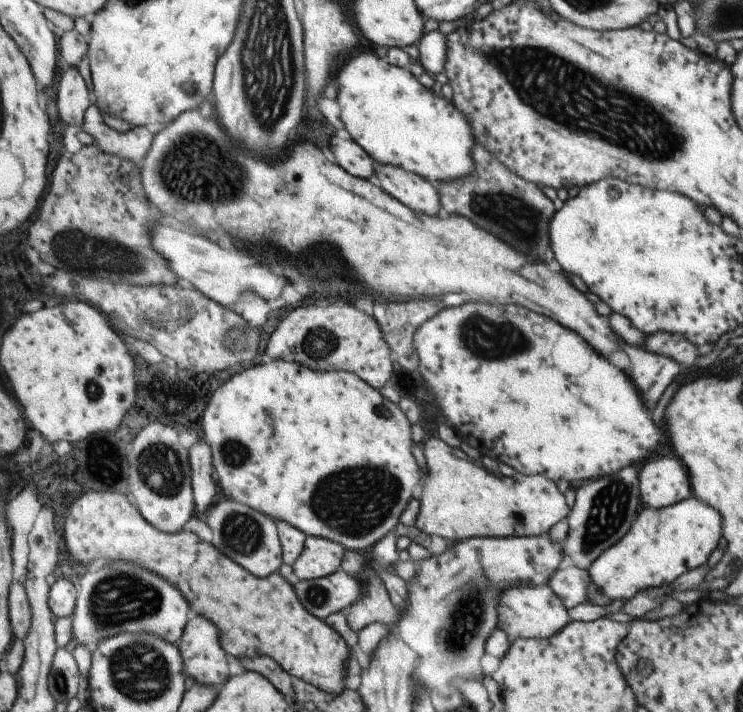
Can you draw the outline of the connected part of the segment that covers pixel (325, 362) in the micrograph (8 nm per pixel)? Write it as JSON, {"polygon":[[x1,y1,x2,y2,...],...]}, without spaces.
{"polygon":[[351,303,297,308,277,325,267,344,267,355,294,361,315,370,349,370,375,389,388,385,395,372,391,346,385,340,380,323,371,314,355,308]]}

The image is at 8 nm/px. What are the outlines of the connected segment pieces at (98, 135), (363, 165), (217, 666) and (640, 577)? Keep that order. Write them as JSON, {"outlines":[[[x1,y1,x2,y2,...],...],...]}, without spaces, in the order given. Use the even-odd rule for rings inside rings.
{"outlines":[[[93,104,85,112,85,120,81,130,90,133,96,142,107,153,120,158,143,164,154,144,156,130,145,127,134,127,125,133,110,128,101,116,98,106]],[[333,134,331,136,333,136,331,150,335,152,335,158,341,164,341,168,369,180,375,174,377,166,373,158,354,139,341,140]],[[195,616,185,628,178,646,182,653,186,672,195,683,221,687,229,680,229,660,221,644,221,632,205,616]],[[697,498,665,508,643,508,629,531,591,566,593,583,612,601,628,600,646,588,668,585,677,577,703,567,721,539,721,516]]]}

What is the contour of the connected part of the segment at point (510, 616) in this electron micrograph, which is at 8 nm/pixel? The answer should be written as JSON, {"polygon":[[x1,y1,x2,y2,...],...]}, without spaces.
{"polygon":[[548,584,514,587,504,593,499,608,499,627,508,633,513,644,521,637,531,639,552,638,571,623,569,610]]}

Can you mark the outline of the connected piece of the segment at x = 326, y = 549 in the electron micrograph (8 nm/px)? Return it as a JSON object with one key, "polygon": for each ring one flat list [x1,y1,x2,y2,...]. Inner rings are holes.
{"polygon":[[308,536,301,557,292,565,300,581,311,581,335,574,344,563,346,549,336,541]]}

